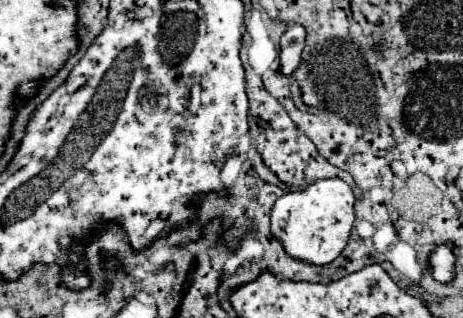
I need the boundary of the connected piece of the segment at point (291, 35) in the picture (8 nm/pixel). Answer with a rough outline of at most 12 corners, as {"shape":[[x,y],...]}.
{"shape":[[290,25],[280,39],[280,71],[300,64],[304,29]]}

